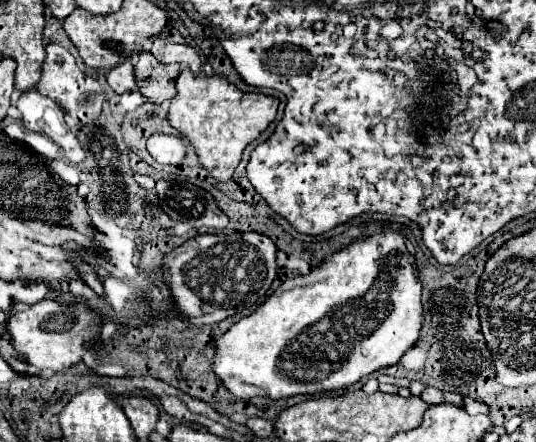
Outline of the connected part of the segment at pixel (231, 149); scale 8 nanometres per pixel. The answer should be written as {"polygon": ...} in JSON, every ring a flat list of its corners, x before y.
{"polygon":[[187,67,177,79,177,95,171,99,169,123,193,145,201,167,217,181,229,181,243,157,243,149,255,141,275,119,279,101,263,93,241,93,225,77,195,77]]}

